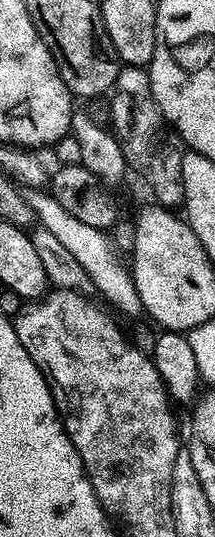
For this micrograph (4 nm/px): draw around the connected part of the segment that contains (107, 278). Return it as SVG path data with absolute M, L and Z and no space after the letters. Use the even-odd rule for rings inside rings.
M25 188L24 199L35 213L37 222L45 231L52 233L72 256L84 267L90 279L94 281L96 293L103 296L114 308L128 317L141 317L145 314L142 299L138 296L137 285L127 264L122 263L119 253L101 228L83 224L78 217L73 217L53 194L46 194L39 188Z

